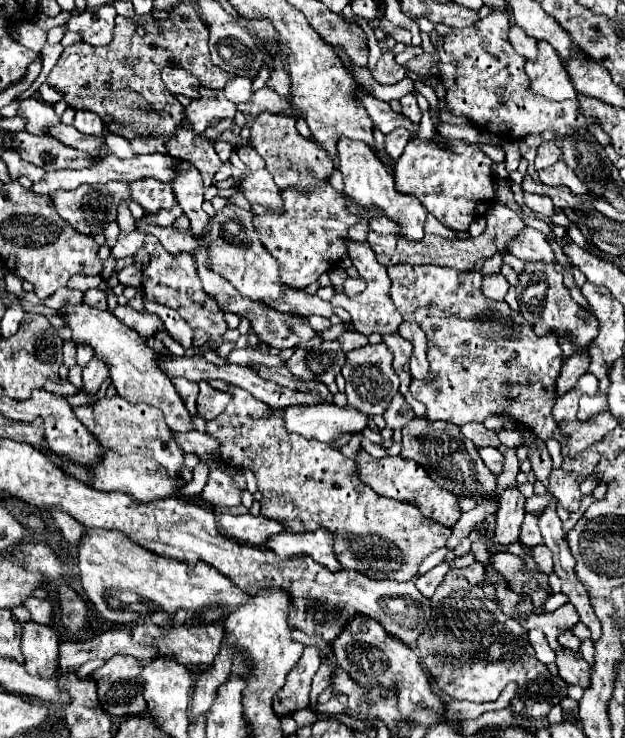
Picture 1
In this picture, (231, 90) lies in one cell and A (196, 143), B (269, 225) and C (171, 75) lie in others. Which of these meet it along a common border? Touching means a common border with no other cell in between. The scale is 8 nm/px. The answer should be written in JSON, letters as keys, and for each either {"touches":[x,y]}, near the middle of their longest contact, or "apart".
{"A":"apart","B":"apart","C":"apart"}

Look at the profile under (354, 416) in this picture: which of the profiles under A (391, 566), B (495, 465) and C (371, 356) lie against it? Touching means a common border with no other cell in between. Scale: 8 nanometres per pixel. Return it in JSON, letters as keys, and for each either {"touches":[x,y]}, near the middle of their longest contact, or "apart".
{"A":{"touches":[299,433]},"B":"apart","C":{"touches":[358,410]}}

